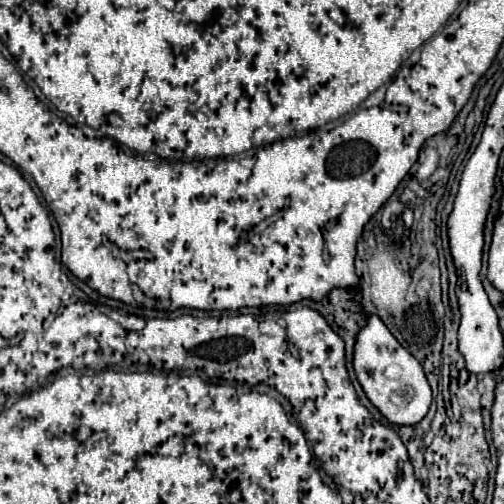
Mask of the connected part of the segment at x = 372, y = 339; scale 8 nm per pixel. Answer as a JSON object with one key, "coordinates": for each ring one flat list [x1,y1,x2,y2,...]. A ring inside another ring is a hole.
{"coordinates":[[367,316,367,324,355,338,353,370,371,404,391,422,413,426,425,418,431,404,431,388,421,364,395,340,379,316],[397,394,397,400,393,400]]}

